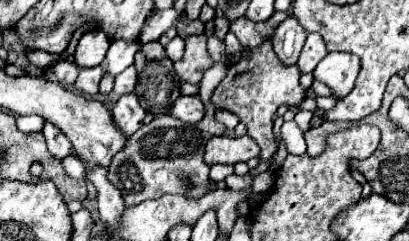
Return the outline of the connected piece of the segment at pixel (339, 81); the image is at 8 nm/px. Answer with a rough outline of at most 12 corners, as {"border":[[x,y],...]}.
{"border":[[328,53],[314,77],[342,99],[352,91],[360,61]]}

